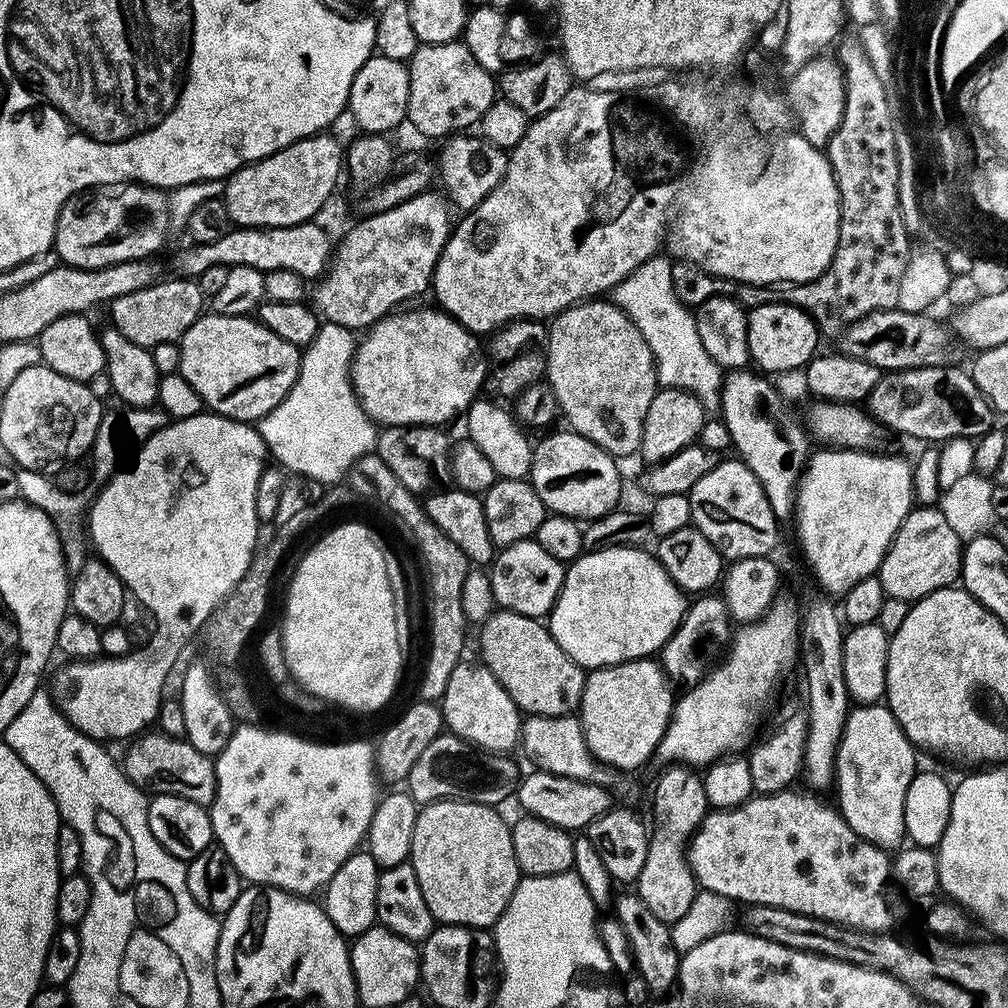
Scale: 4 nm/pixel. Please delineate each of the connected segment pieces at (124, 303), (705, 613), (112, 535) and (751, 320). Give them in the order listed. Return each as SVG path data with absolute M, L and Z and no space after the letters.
M161 279L146 290L134 290L134 294L113 300L110 305L111 327L126 334L130 342L138 342L138 346L149 350L160 344L176 344L186 334L186 330L190 330L190 326L200 319L206 308L206 297L195 279L171 279Z
M702 594L695 600L693 605L691 603L685 609L683 622L660 651L660 665L665 675L673 683L680 682L683 686L691 686L704 678L706 670L711 669L725 655L734 632L723 596Z
M215 414L181 416L173 419L164 428L160 428L156 432L143 437L140 445L142 446L137 450L136 457L133 458L132 465L129 468L122 470L120 468L113 471L103 481L104 489L97 494L96 501L93 504L91 502L90 507L87 509L86 517L88 516L88 536L92 539L93 546L96 547L95 555L108 565L108 569L120 579L131 595L133 592L140 599L141 606L152 615L152 620L156 623L156 629L153 630L148 644L142 645L141 648L139 645L135 650L129 652L127 656L104 656L103 658L69 663L69 668L62 669L60 676L53 678L52 688L50 687L51 698L64 717L82 734L86 734L91 740L99 740L101 742L124 739L124 741L127 741L157 723L164 696L162 694L164 683L167 682L168 675L172 672L172 667L179 662L180 655L184 652L184 647L192 640L192 635L199 628L201 631L207 625L212 618L212 613L228 599L228 595L236 588L236 583L248 572L248 568L252 564L252 557L258 547L256 535L259 534L260 528L262 528L262 522L256 516L256 495L258 494L258 478L264 472L269 454L268 449L264 447L264 440L261 438L259 431L251 423L243 420L231 420L225 416Z
M756 304L748 312L748 355L761 373L803 369L817 355L816 336L818 329L815 322L795 304Z

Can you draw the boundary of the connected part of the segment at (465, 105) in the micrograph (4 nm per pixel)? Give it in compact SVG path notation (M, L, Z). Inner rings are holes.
M459 39L441 44L421 44L412 59L407 61L410 74L410 98L408 99L407 123L413 124L424 136L440 136L448 138L453 134L463 133L471 126L479 125L480 119L490 110L490 106L498 98L498 84L493 73L487 72L470 54L470 50Z

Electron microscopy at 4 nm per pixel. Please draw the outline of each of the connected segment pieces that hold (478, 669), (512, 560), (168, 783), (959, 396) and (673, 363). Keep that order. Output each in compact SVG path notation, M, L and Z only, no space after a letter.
M461 662L454 674L450 674L450 682L446 682L442 711L447 731L460 736L469 746L476 744L485 748L488 754L508 754L517 747L520 738L522 713L516 703L506 694L506 690L490 674L483 663L468 664Z
M533 538L519 540L510 546L499 549L490 564L492 593L501 609L537 618L547 617L556 605L558 594L562 590L565 565L558 558L546 554L542 546Z
M148 730L139 738L133 739L128 746L124 752L124 760L122 759L124 774L145 793L178 795L203 806L209 803L209 757L194 750L194 746L189 744L187 739L167 736L159 730Z
M960 366L885 371L868 395L867 411L889 433L901 432L924 442L943 442L959 436L979 438L993 423L993 409L976 388L971 375Z
M657 254L642 266L638 266L610 293L611 303L618 305L638 326L646 346L650 346L656 363L656 379L665 389L677 388L690 392L700 400L705 409L716 410L720 406L722 369L706 354L702 338L698 338L698 326L693 309L682 303L674 294L672 281L673 261L667 255Z

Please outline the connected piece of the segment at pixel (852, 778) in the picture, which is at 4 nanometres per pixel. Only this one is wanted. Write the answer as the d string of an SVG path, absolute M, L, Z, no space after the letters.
M883 703L861 704L853 707L844 722L840 744L836 747L836 766L834 771L834 789L838 811L849 826L864 840L885 850L896 850L905 843L903 826L903 806L906 790L918 771L916 765L917 749L906 738L898 726L892 711Z

